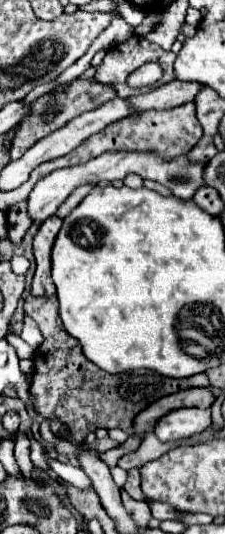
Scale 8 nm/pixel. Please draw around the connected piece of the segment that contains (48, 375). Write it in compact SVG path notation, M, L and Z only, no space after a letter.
M29 295L25 299L25 313L37 321L45 337L45 341L33 355L31 395L35 401L35 409L43 417L57 415L73 431L77 441L83 441L87 433L97 431L101 427L105 429L121 427L131 435L131 431L135 429L133 427L135 415L143 407L151 405L155 399L163 395L171 395L181 389L189 389L189 387L209 387L205 373L191 375L187 379L171 379L153 371L127 371L117 375L101 371L95 363L91 363L83 355L79 341L73 339L61 325L61 319L57 313L57 295L51 295L51 297Z

